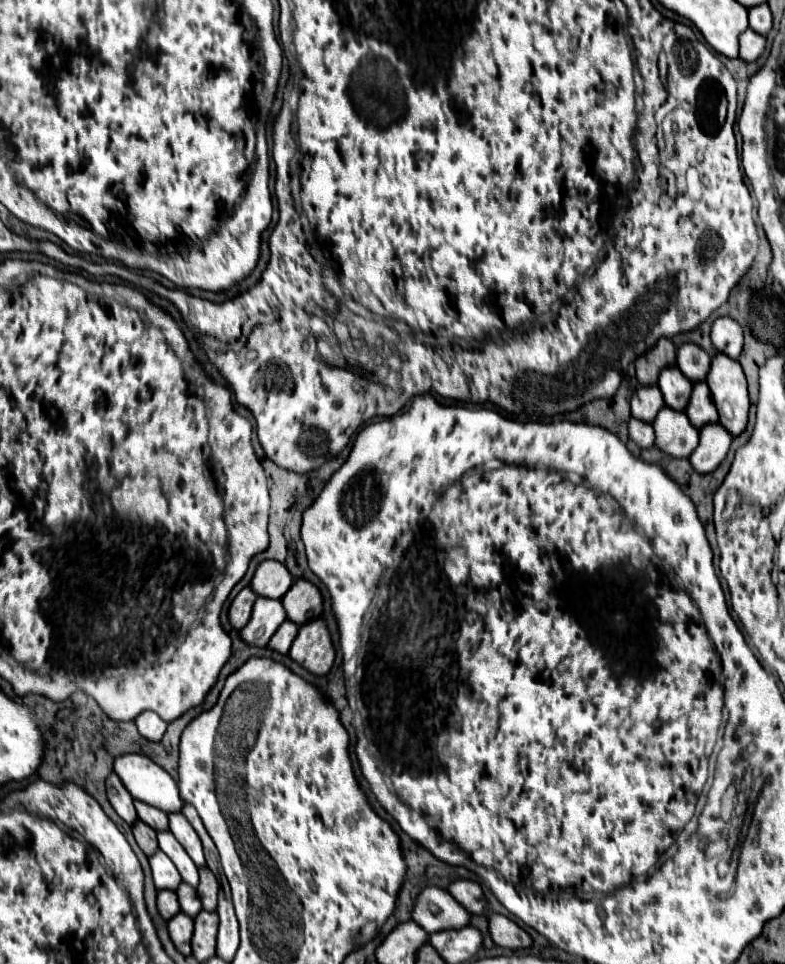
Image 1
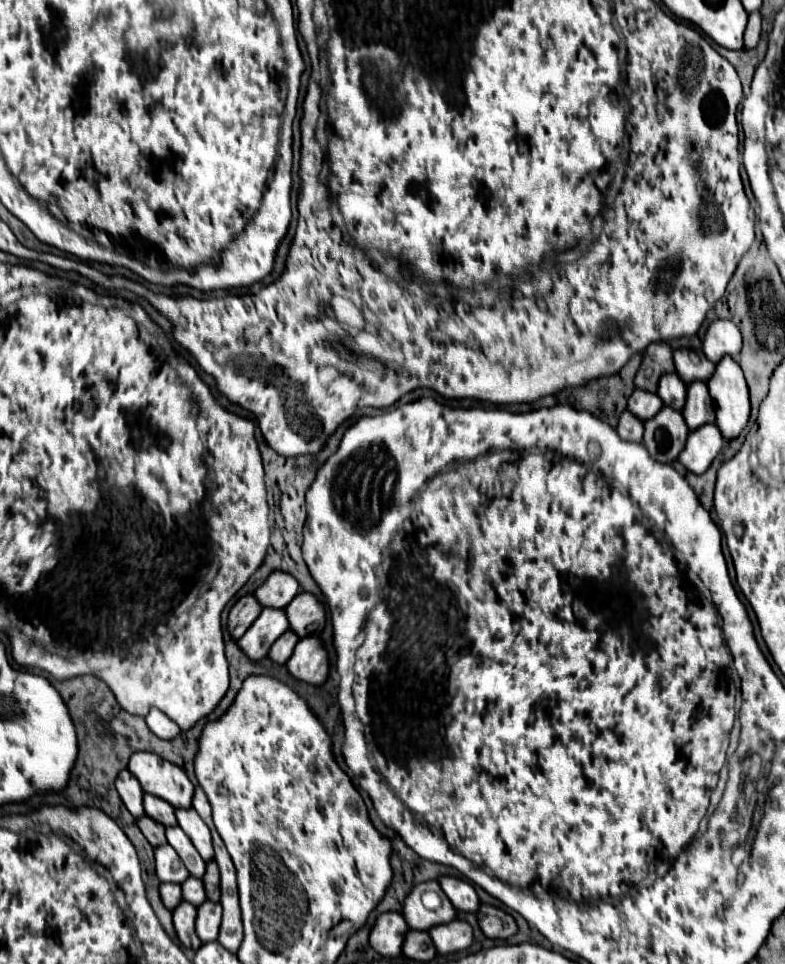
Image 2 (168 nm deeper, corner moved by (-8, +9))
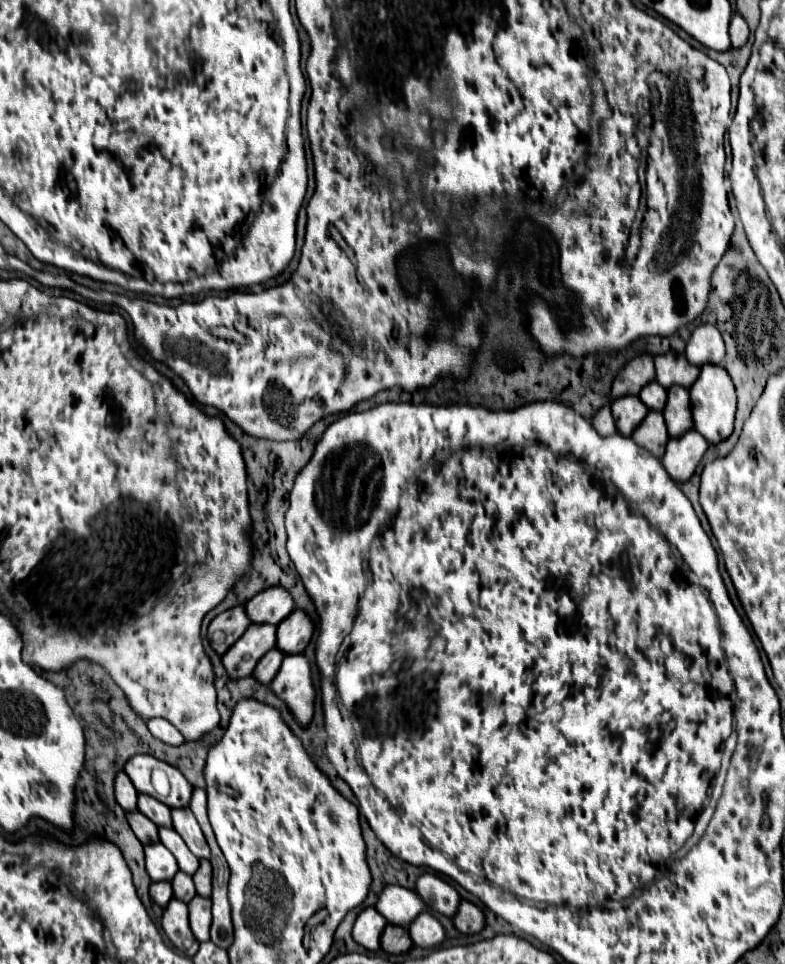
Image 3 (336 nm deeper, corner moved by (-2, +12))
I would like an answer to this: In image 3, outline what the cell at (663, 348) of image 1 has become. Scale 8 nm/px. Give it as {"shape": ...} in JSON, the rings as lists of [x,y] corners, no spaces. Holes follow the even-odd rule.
{"shape":[[[638,355],[634,357],[614,379],[612,385],[612,399],[624,395],[638,395],[640,389],[656,377],[654,371],[654,357],[652,355]]]}

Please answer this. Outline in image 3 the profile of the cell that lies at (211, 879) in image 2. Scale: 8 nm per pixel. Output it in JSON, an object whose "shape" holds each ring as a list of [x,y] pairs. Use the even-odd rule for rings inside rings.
{"shape":[[[208,859],[200,861],[200,867],[192,879],[196,885],[196,893],[202,897],[210,897],[210,893],[212,893],[212,865]]]}

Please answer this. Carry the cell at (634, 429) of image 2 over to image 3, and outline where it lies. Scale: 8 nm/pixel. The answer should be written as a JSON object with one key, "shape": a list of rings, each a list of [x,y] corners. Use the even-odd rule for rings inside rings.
{"shape":[[[602,407],[602,409],[592,417],[592,425],[594,425],[596,431],[598,431],[600,435],[604,435],[604,437],[618,433],[616,421],[614,421],[614,417],[612,417],[610,407]]]}

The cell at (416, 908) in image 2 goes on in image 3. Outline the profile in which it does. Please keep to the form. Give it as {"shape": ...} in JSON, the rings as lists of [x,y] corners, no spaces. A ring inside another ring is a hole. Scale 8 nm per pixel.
{"shape":[[[386,885],[376,903],[376,909],[378,913],[384,913],[388,923],[408,927],[422,911],[428,909],[428,905],[424,905],[424,899],[414,889]]]}

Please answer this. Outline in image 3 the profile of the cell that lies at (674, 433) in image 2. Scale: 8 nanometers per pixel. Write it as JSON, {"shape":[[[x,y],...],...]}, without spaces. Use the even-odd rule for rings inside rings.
{"shape":[[[650,411],[646,415],[646,419],[634,429],[632,439],[636,441],[636,445],[648,449],[648,453],[652,453],[654,457],[662,457],[666,443],[668,443],[668,429],[664,425],[664,415]]]}

